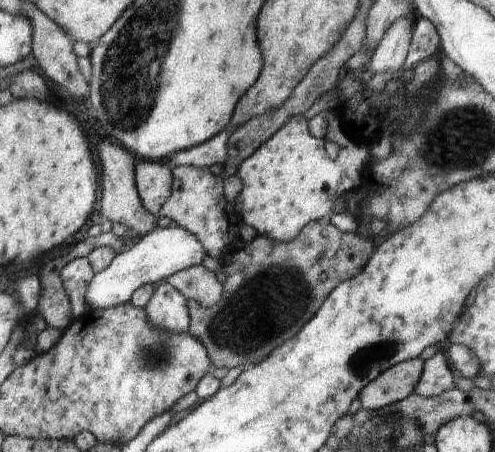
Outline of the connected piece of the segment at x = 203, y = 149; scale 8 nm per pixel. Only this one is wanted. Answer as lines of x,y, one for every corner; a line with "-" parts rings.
227,130
221,131
215,137
193,146
191,149
179,150
169,158
170,167
195,166
196,168
209,168
211,165
225,166
228,156
228,134

